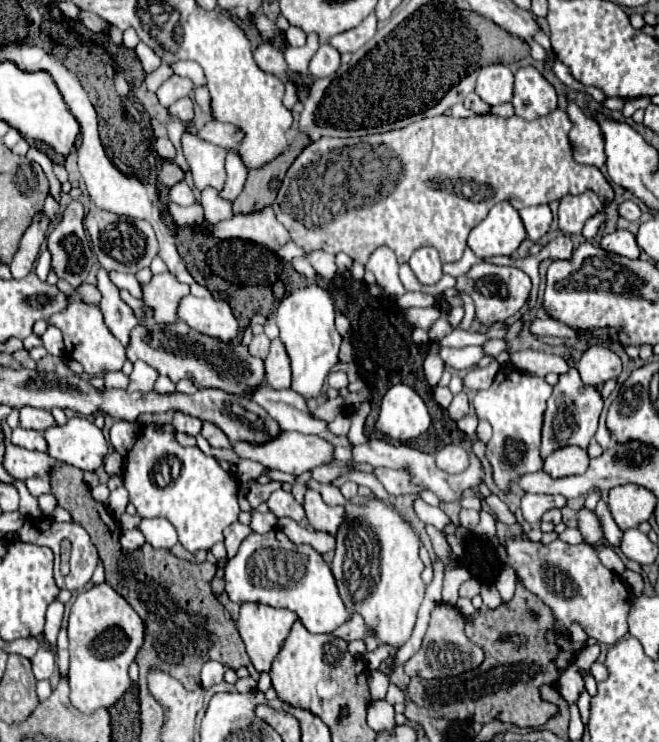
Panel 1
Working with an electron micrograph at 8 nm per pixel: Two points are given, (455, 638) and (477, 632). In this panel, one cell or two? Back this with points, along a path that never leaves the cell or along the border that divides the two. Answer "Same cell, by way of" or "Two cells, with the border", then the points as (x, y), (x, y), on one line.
Two cells, with the border (417, 677), (426, 680), (454, 677), (471, 669), (476, 669), (481, 665), (484, 653), (481, 648), (478, 648), (467, 637), (464, 630), (466, 622)

